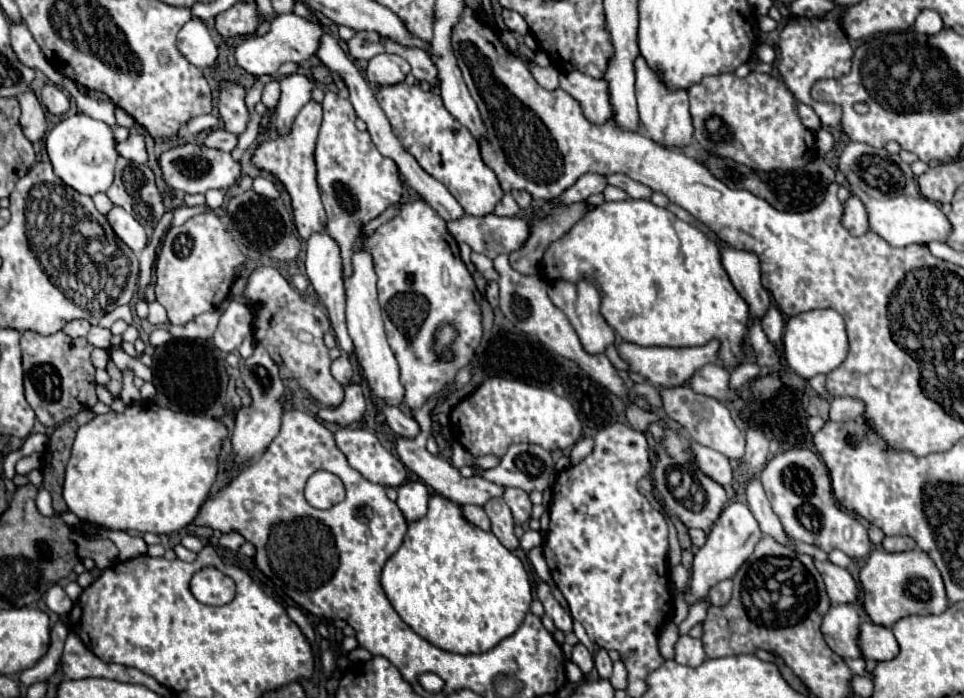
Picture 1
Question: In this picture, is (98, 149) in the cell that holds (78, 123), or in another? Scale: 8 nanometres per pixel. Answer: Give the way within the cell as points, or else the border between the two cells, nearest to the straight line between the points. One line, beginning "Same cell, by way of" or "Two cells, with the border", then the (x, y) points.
Same cell, by way of (95, 134)

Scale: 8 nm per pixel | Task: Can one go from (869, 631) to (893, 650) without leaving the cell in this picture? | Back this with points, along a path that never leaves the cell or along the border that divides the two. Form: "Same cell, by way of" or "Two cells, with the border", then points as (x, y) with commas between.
Same cell, by way of (881, 638)

